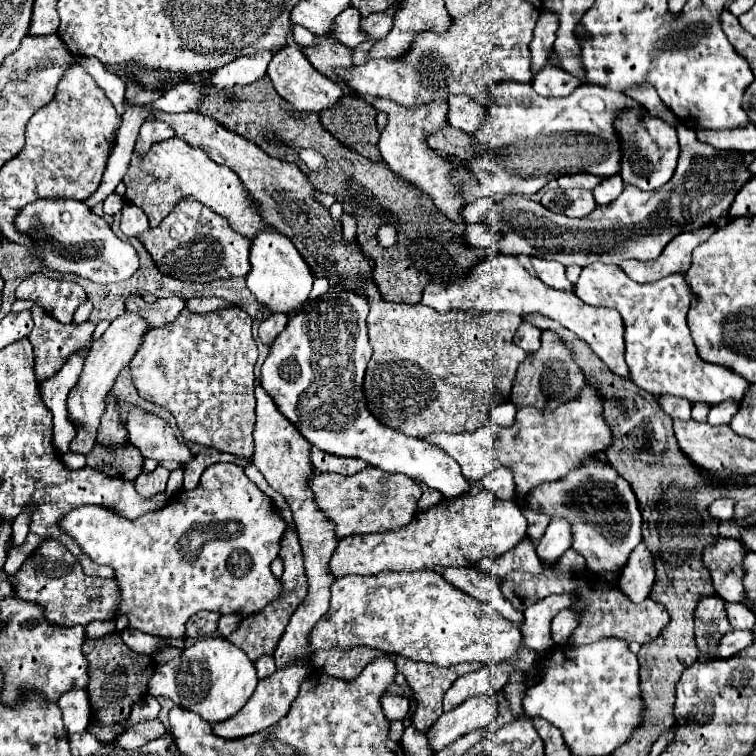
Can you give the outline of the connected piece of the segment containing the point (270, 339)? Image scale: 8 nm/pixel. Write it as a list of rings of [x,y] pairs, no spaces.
[[[274,315],[274,317],[268,317],[260,323],[258,327],[258,337],[260,341],[270,347],[274,343],[274,339],[286,329],[286,323],[288,323],[288,317],[286,315]]]

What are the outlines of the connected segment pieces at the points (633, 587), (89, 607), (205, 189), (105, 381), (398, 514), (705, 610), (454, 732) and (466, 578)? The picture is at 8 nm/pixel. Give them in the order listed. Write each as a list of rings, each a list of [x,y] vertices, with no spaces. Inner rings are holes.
[[[642,543],[632,551],[618,581],[618,587],[632,603],[640,603],[648,597],[652,583],[654,583],[654,559],[646,545]]]
[[[48,539],[10,579],[16,587],[16,597],[34,601],[44,607],[44,617],[58,625],[88,625],[90,621],[112,621],[116,603],[120,603],[120,587],[112,579],[96,579],[82,573],[80,563],[56,539]]]
[[[178,137],[166,139],[156,143],[146,157],[132,155],[130,169],[122,179],[126,183],[126,199],[134,205],[140,205],[146,211],[150,227],[162,223],[162,219],[180,203],[180,199],[194,197],[196,201],[204,203],[224,219],[228,219],[230,227],[252,241],[260,231],[272,231],[272,225],[264,223],[260,209],[254,205],[256,201],[250,199],[244,183],[240,183],[238,175],[222,165],[216,165],[212,159],[204,155],[204,151],[190,147]]]
[[[124,313],[110,323],[110,327],[104,331],[104,335],[98,341],[94,341],[94,345],[86,357],[82,375],[80,375],[78,383],[70,389],[68,399],[66,399],[68,419],[76,427],[76,437],[70,441],[70,451],[82,453],[82,455],[88,455],[92,451],[92,447],[96,443],[100,415],[104,415],[104,411],[106,411],[106,395],[108,395],[110,387],[114,385],[118,373],[134,357],[146,331],[148,331],[148,325],[136,313]]]
[[[366,467],[352,477],[314,471],[308,479],[308,485],[314,493],[318,509],[330,523],[334,523],[338,539],[354,533],[378,533],[406,525],[416,515],[416,507],[422,495],[422,489],[414,479],[406,475],[386,473],[374,467]]]
[[[718,595],[706,597],[698,603],[694,615],[696,615],[694,617],[696,619],[696,645],[702,653],[710,655],[720,645],[720,639],[724,637],[724,633],[732,631],[726,619],[724,601]]]
[[[496,695],[468,699],[460,707],[442,713],[428,731],[428,747],[432,753],[448,747],[458,737],[488,725],[496,717]]]
[[[436,567],[436,571],[442,573],[444,579],[448,579],[448,583],[456,585],[458,589],[472,595],[474,599],[492,605],[502,617],[512,621],[516,627],[522,627],[524,615],[516,607],[512,607],[512,603],[508,599],[504,599],[504,593],[500,591],[500,587],[488,575],[482,575],[474,567],[470,567],[470,569],[464,569],[464,567],[462,569]]]

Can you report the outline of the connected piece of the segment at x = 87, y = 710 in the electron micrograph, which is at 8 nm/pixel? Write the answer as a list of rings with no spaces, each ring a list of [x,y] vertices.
[[[70,689],[58,699],[58,707],[62,711],[64,727],[66,731],[72,733],[82,733],[88,727],[92,707],[88,703],[88,693],[80,689]]]

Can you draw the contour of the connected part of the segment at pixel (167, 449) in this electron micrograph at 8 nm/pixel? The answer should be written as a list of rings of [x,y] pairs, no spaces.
[[[128,405],[128,417],[124,419],[130,441],[140,449],[146,459],[154,461],[178,461],[186,465],[194,459],[194,453],[174,439],[172,427],[150,411],[144,411],[136,405]]]

